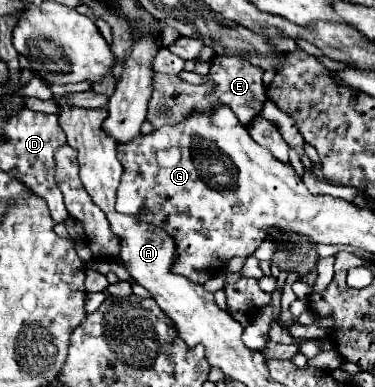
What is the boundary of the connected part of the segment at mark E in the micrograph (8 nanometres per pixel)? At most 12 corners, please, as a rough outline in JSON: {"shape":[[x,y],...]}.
{"shape":[[215,56],[205,88],[153,72],[147,120],[161,128],[229,106],[251,126],[263,70]]}

